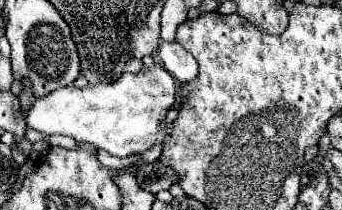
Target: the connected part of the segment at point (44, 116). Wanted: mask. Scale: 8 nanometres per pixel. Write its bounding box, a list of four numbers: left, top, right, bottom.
[25,65,176,157]

